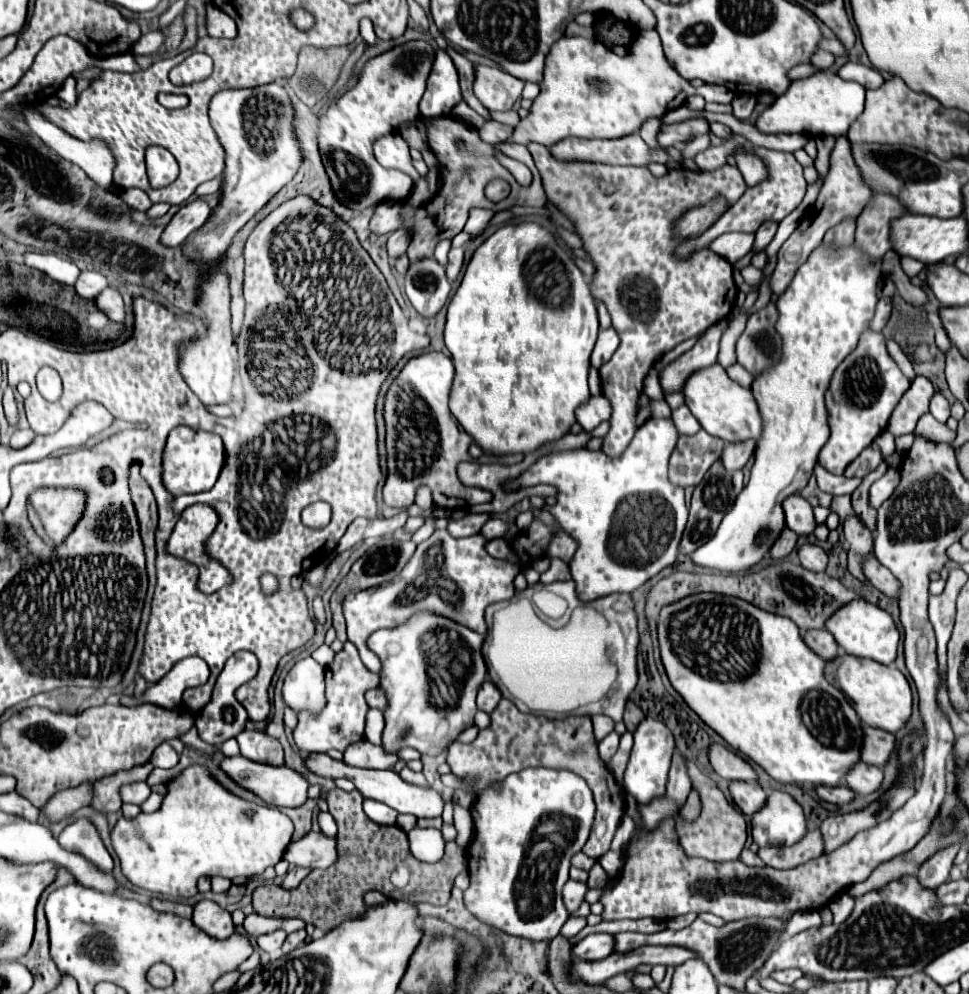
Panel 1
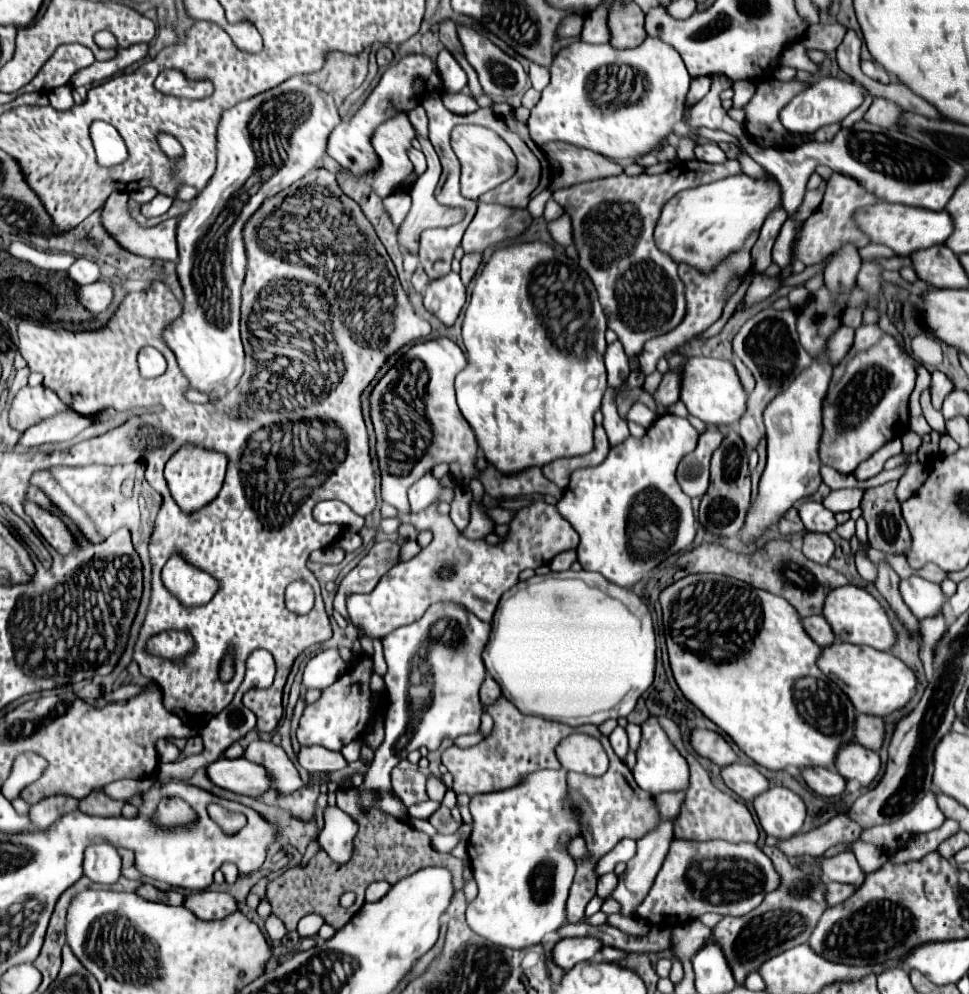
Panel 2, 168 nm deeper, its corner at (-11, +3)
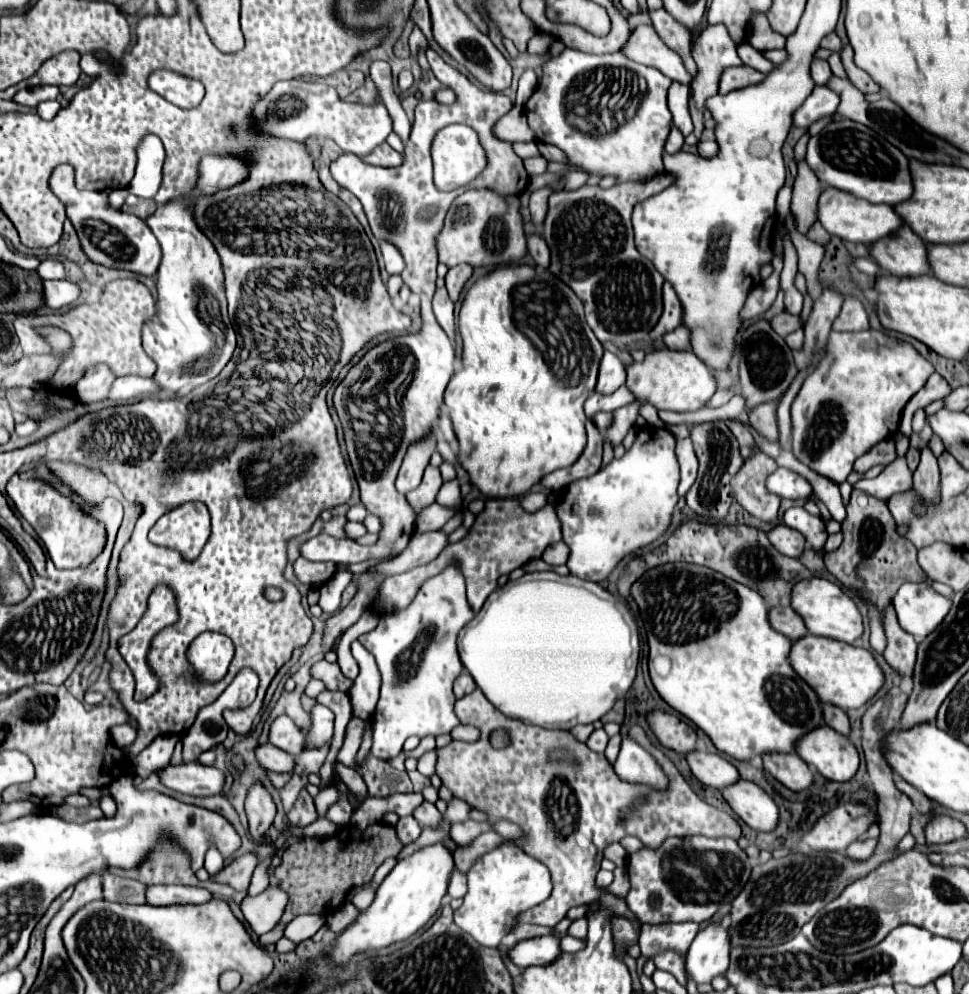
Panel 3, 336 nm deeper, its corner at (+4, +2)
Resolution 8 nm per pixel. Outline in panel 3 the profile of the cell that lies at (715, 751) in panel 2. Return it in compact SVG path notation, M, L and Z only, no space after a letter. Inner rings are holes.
M654 709L654 711L648 713L646 719L648 719L648 725L650 725L652 733L658 737L658 741L664 747L674 749L674 751L678 751L682 755L696 749L696 733L694 733L694 729L688 723L678 721L676 715Z

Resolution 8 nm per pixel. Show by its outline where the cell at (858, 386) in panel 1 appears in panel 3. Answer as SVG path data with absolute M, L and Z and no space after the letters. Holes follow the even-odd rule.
M832 331L828 339L828 361L824 357L804 379L792 403L794 457L818 475L838 485L844 483L860 455L898 433L904 405L924 387L932 373L932 363L914 345L890 337L884 331Z

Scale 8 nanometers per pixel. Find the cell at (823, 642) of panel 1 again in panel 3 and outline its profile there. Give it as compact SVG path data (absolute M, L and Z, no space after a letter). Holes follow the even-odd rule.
M770 607L768 621L772 629L786 635L790 641L796 641L808 633L804 621L800 619L800 615L796 615L792 607Z

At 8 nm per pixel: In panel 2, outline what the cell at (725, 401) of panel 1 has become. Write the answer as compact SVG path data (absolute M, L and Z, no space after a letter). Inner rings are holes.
M689 358L685 362L681 400L685 402L689 414L697 416L705 424L721 428L735 428L747 410L747 392L741 386L735 366L729 360L717 358Z

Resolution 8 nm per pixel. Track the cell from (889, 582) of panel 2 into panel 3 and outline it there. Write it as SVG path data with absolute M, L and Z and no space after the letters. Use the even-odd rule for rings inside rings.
M888 607L884 615L884 631L888 639L888 647L884 651L886 663L900 675L900 677L912 677L914 663L916 663L916 641L912 635L908 635L894 613L894 607Z

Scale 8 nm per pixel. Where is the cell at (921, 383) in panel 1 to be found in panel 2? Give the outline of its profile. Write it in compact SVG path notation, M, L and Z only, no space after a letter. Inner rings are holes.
M931 372L931 400L935 410L941 410L941 404L951 390L953 390L953 384L943 372Z

